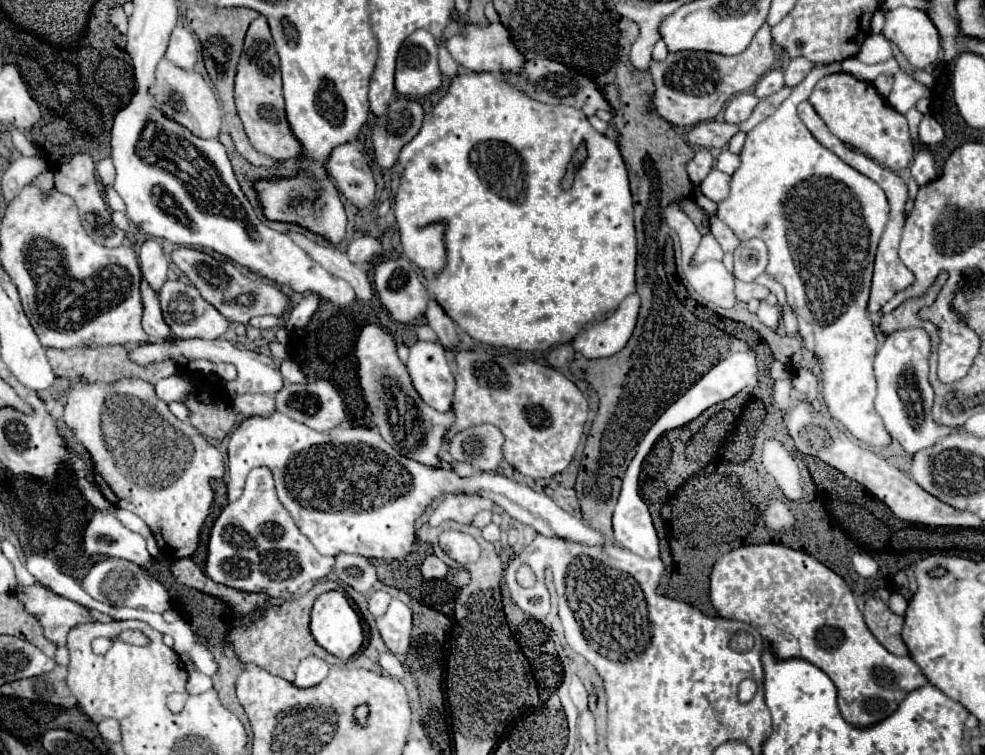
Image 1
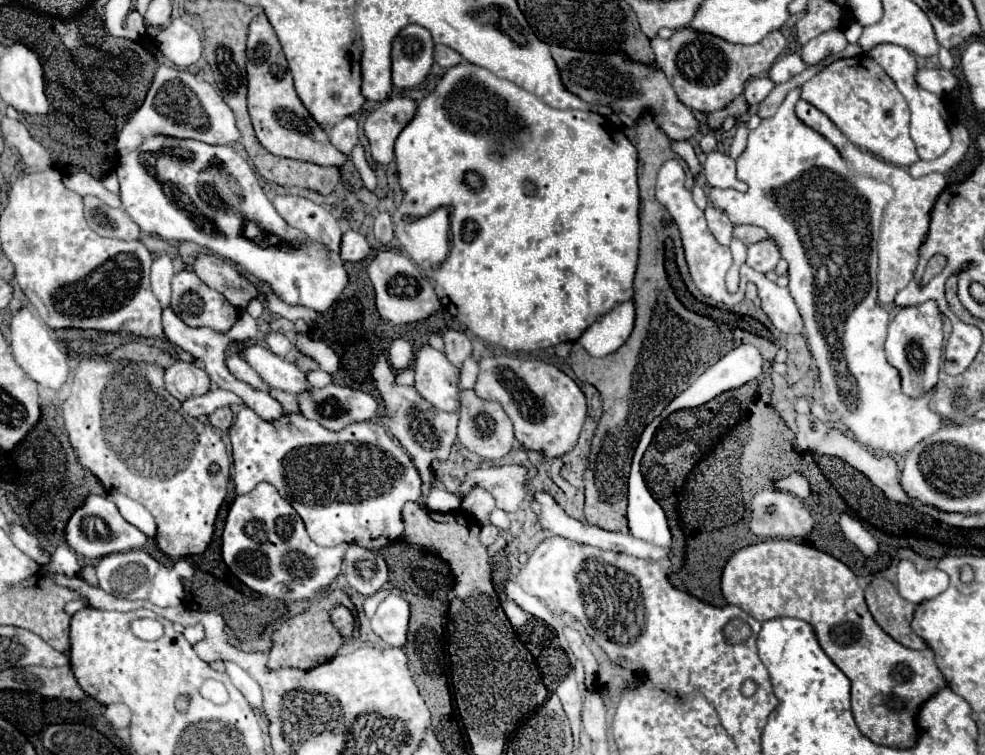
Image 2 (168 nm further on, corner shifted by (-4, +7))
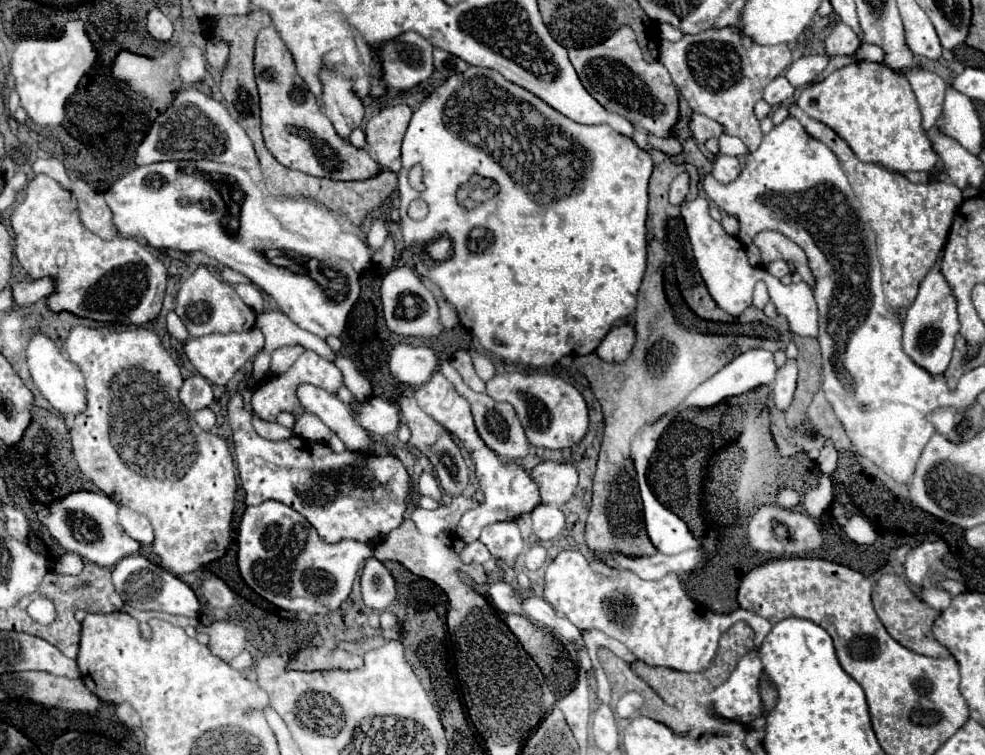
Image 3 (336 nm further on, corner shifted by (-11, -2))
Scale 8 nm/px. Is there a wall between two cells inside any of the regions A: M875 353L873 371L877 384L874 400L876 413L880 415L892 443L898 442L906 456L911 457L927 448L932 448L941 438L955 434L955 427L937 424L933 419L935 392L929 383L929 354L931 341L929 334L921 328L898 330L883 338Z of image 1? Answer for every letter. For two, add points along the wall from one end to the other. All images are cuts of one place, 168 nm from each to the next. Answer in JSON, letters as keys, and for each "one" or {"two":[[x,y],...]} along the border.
{"A":"one"}

